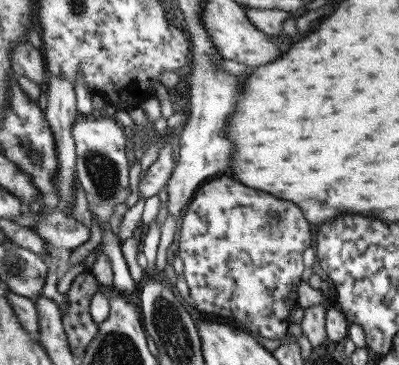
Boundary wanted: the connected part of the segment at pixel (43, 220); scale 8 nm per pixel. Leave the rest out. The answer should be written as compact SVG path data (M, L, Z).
M24 210L23 222L54 247L76 249L90 239L90 228L62 212L39 214Z

